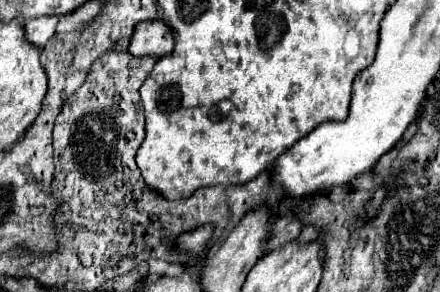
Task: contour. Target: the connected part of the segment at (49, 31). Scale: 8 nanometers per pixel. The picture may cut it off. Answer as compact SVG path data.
M44 16L44 18L32 18L24 22L24 32L26 32L26 40L32 46L44 48L44 44L56 34L56 24L58 18L56 16Z

